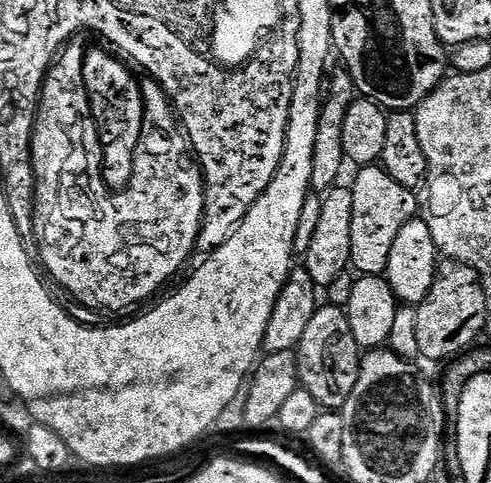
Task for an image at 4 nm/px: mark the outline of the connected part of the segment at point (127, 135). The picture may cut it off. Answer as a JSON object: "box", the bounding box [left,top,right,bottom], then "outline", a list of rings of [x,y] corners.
{"box":[83,47,143,189],"outline":[[[88,47],[83,57],[83,77],[103,151],[102,183],[107,188],[126,189],[133,174],[133,158],[139,141],[137,126],[143,123],[143,92],[137,76],[118,60],[118,55],[115,56],[110,56],[103,48]]]}

